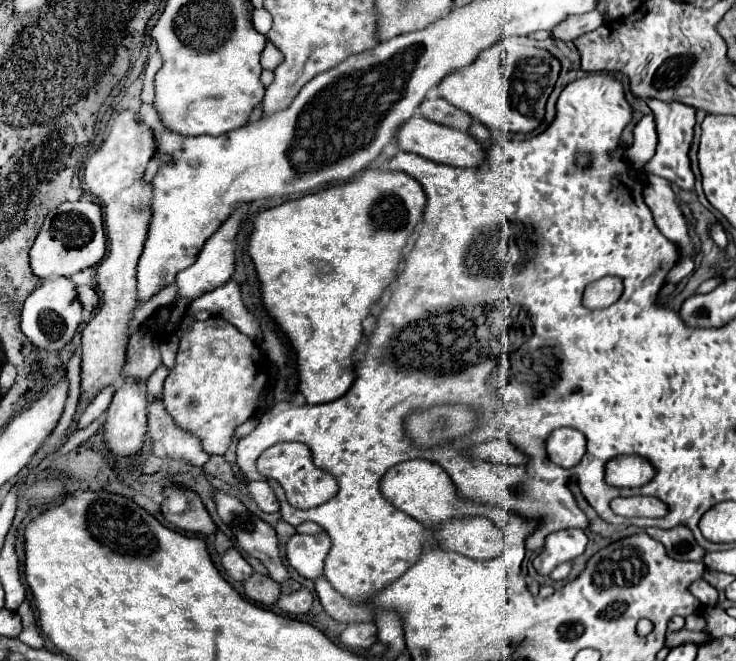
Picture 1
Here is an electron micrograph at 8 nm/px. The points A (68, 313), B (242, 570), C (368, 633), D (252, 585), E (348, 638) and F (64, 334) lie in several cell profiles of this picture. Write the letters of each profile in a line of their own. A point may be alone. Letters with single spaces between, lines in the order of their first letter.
A F
B
C E
D

